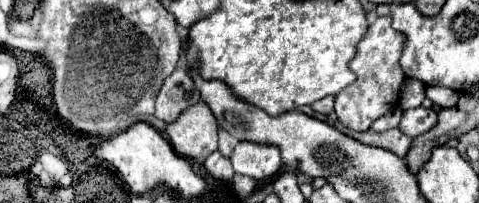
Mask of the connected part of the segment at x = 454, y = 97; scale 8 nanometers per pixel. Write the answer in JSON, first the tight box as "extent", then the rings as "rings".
{"extent":[426,88,460,108],"rings":[[[426,88],[426,96],[434,102],[434,104],[438,104],[438,106],[442,106],[442,108],[446,108],[446,106],[454,106],[454,102],[458,102],[458,98],[460,98],[460,94],[458,92],[454,92],[454,90],[448,90],[448,88]]]}

